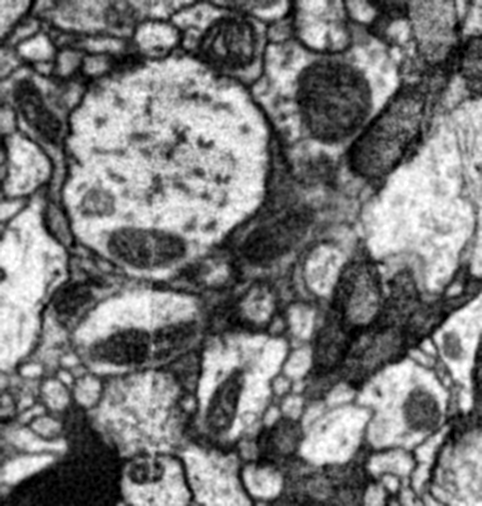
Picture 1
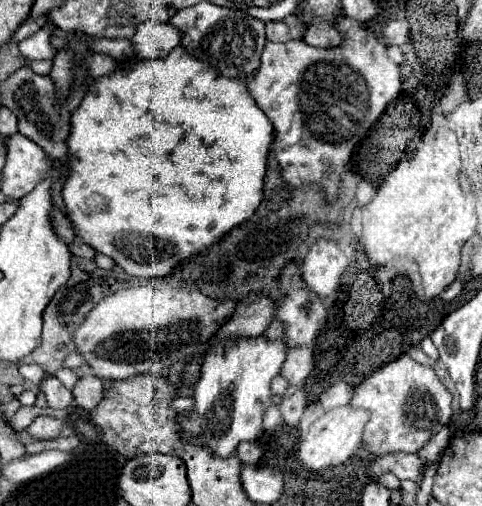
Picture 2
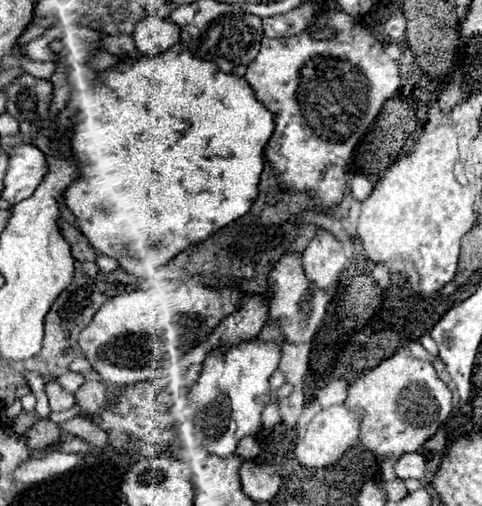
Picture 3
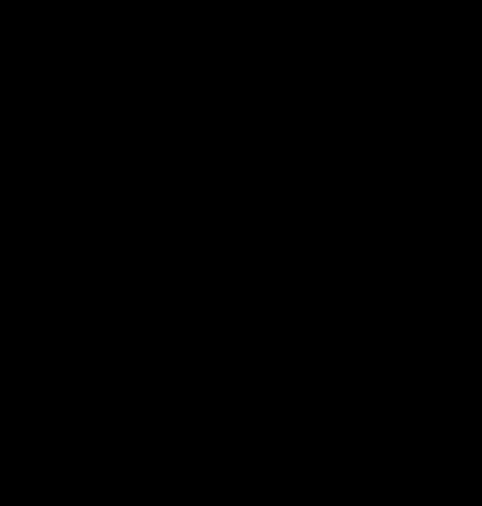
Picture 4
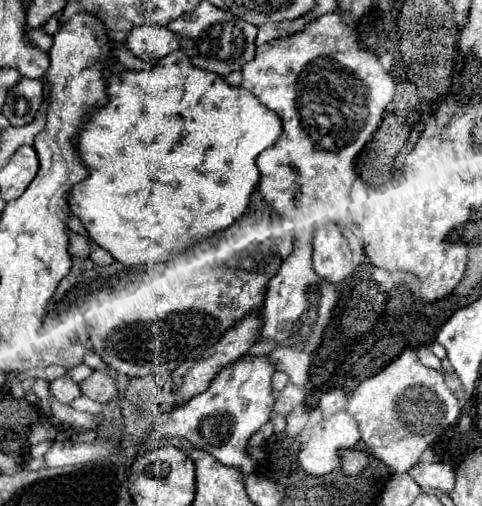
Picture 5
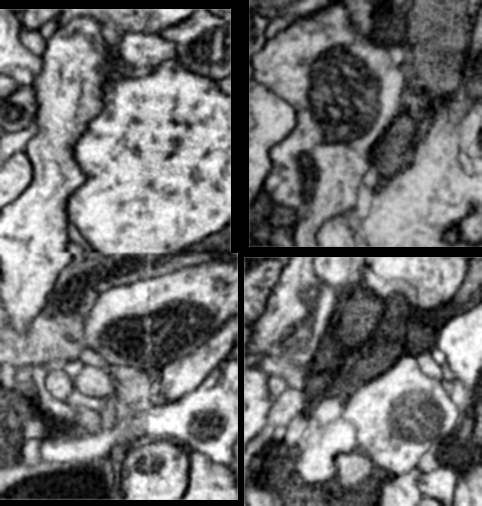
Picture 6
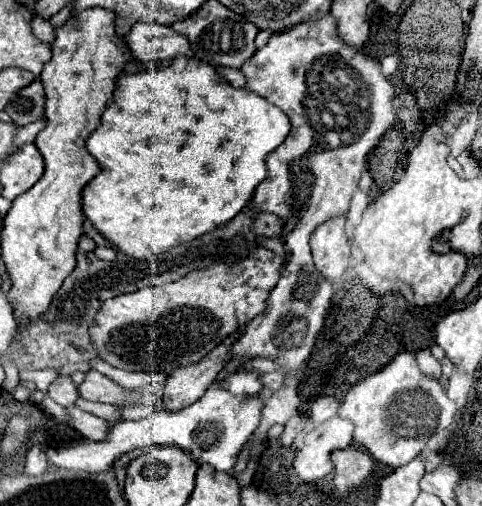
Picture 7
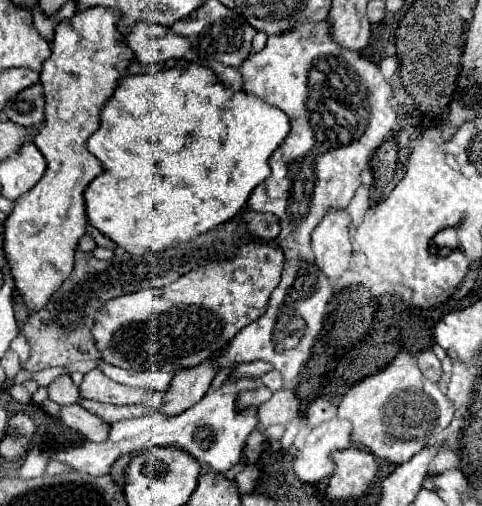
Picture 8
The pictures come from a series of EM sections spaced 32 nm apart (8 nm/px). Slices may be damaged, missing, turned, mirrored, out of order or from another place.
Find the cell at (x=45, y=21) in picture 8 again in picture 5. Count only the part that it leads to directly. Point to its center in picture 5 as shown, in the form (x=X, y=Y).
(x=43, y=41)

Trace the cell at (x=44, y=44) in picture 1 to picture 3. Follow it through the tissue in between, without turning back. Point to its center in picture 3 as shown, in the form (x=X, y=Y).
(x=38, y=50)

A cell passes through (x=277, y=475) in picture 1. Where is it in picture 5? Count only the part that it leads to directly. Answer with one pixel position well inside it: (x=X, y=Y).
(x=265, y=492)

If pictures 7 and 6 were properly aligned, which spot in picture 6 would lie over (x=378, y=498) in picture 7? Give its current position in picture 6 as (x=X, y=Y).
(x=381, y=502)

